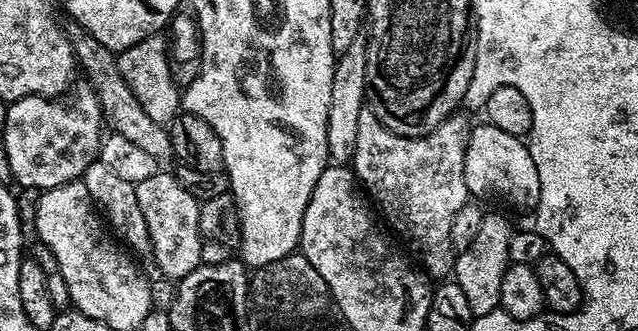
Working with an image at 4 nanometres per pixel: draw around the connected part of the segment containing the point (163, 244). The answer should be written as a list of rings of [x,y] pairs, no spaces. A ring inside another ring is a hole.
[[[164,171],[150,175],[150,179],[142,179],[136,187],[138,207],[142,207],[142,216],[146,219],[146,227],[152,240],[151,260],[156,260],[159,276],[179,279],[190,275],[201,265],[199,252],[204,241],[198,227],[198,211],[200,201],[176,177]]]

